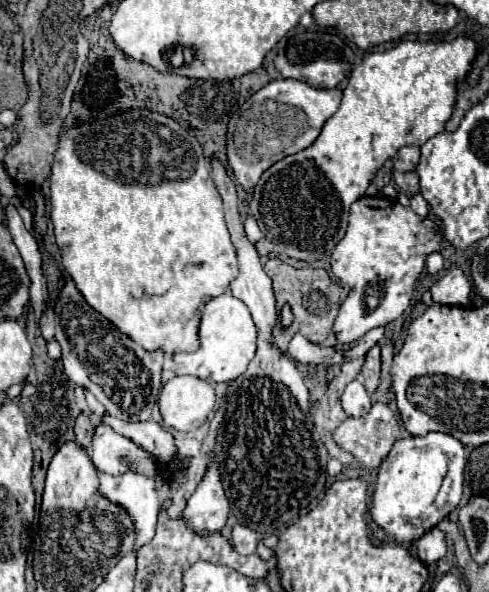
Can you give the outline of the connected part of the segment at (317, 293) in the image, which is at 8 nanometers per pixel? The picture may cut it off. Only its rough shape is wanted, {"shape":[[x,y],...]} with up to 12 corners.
{"shape":[[273,257],[277,309],[293,307],[295,323],[277,327],[281,353],[295,333],[323,343],[339,313],[343,289],[325,269],[295,269]]}

